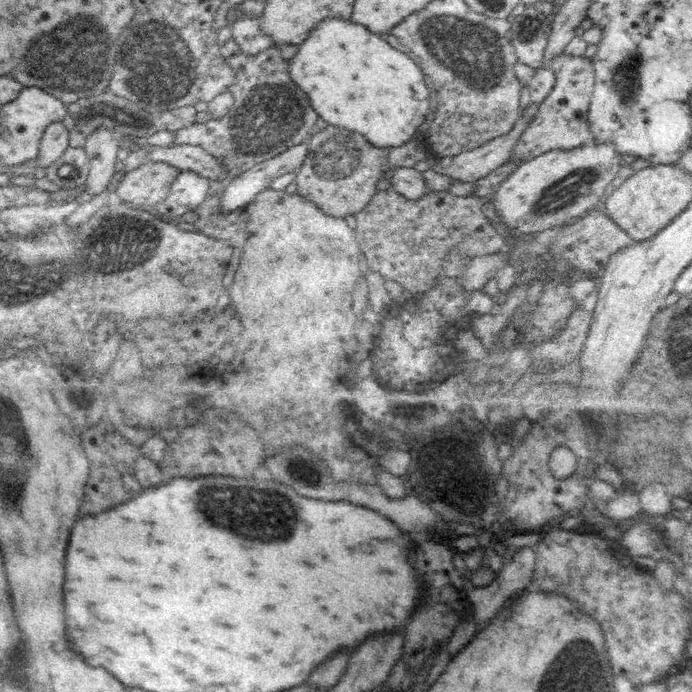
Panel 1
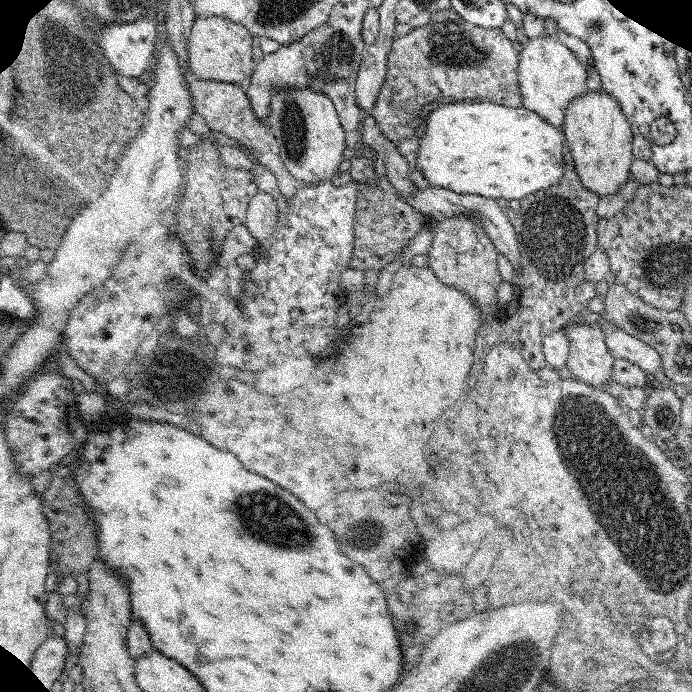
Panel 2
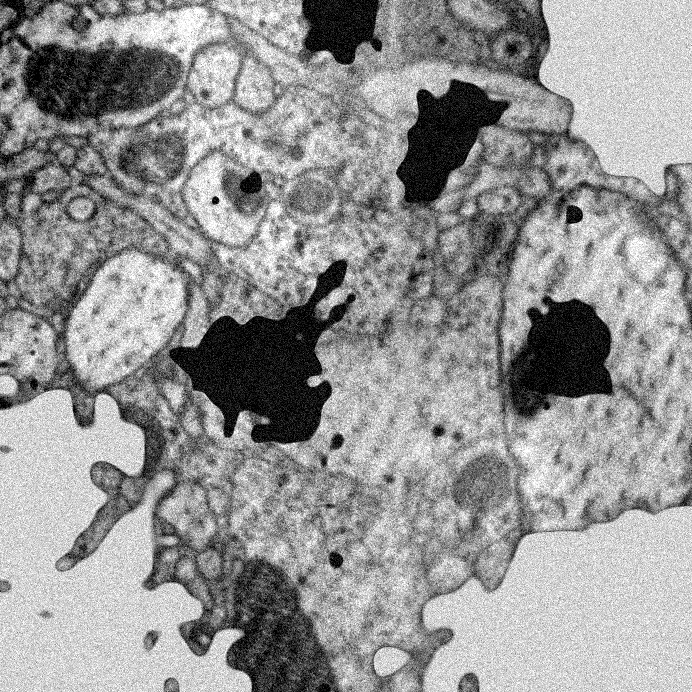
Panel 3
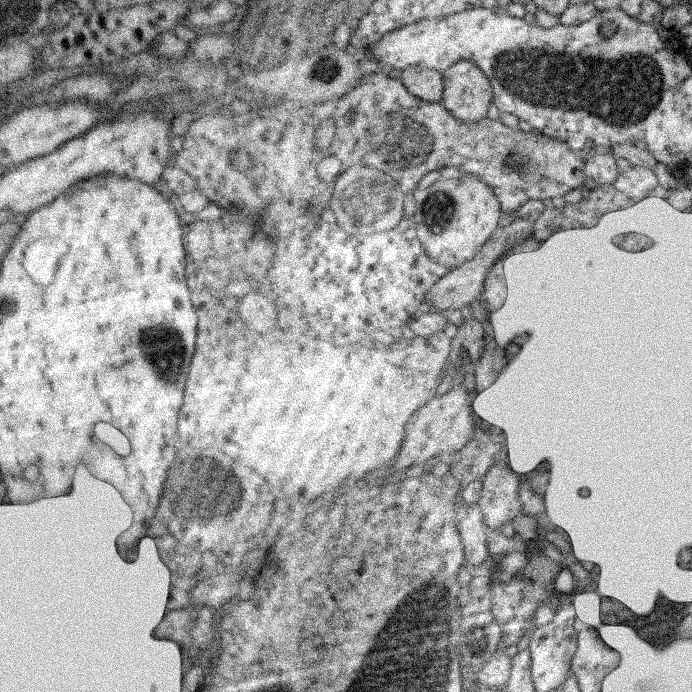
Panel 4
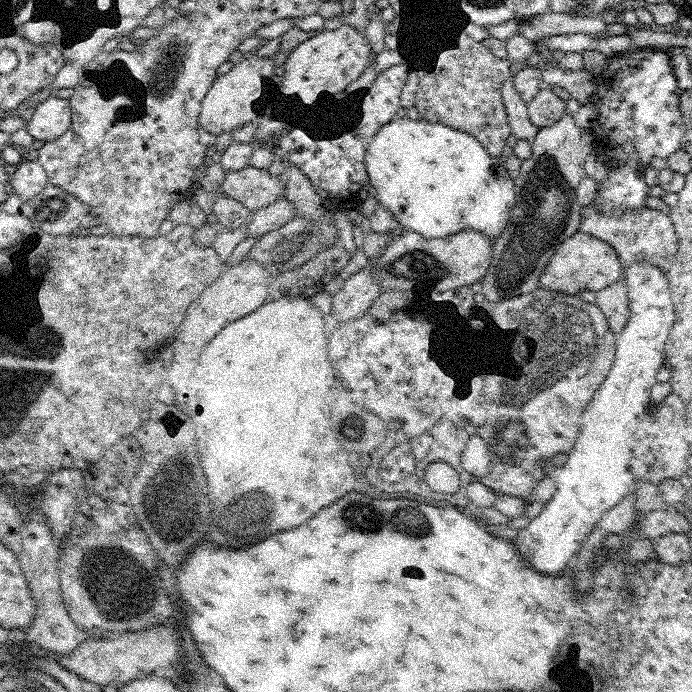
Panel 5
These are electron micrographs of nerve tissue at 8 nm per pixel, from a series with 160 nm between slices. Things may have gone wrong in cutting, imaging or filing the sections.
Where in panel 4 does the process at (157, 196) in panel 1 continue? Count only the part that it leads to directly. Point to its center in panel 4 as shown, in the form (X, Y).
(500, 505)

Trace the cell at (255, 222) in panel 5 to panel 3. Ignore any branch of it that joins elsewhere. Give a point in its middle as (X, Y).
(196, 329)

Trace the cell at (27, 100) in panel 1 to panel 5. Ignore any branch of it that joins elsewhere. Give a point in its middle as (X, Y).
(52, 116)

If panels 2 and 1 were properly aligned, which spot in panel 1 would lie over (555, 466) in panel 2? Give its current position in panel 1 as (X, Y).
(110, 292)

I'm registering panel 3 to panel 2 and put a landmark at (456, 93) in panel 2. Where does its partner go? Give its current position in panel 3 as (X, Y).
(81, 268)

